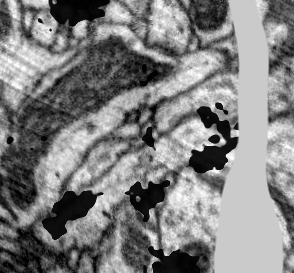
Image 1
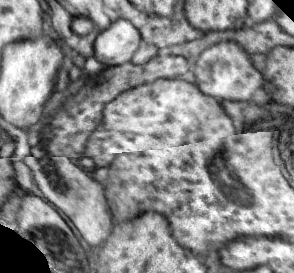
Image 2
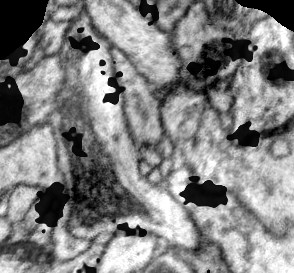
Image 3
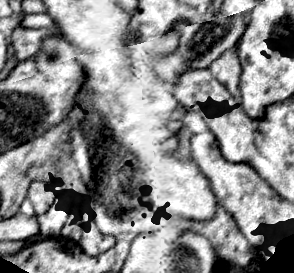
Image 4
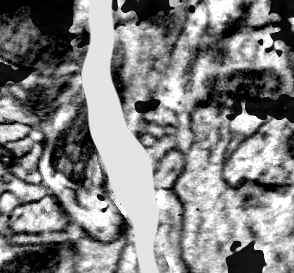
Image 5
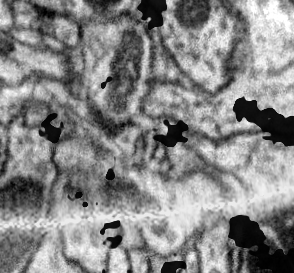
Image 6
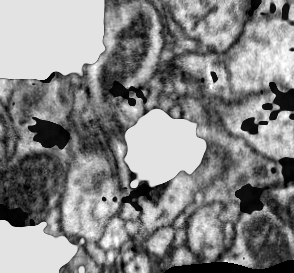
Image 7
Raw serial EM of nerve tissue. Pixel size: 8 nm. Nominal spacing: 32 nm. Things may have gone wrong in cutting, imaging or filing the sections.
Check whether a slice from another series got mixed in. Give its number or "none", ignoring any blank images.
2

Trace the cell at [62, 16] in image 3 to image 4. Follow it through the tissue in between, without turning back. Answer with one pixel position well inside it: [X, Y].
[35, 21]

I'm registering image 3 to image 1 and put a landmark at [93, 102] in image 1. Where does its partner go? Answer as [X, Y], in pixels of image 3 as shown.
[104, 162]

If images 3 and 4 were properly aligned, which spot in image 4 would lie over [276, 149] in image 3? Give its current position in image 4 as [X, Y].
[290, 122]

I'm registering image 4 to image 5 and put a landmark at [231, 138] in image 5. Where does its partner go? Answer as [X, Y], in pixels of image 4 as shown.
[227, 88]

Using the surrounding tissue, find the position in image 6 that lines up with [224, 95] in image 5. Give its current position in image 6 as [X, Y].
[133, 81]

